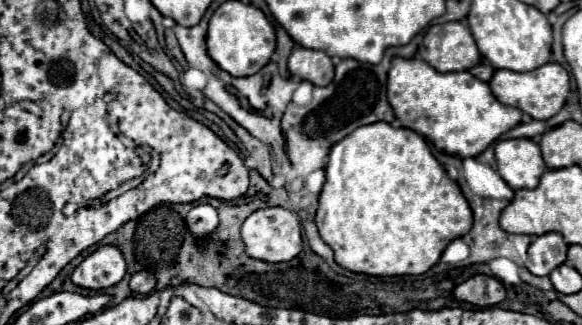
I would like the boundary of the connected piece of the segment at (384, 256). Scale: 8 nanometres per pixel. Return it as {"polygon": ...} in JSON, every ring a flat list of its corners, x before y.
{"polygon":[[384,121,357,128,331,148,325,176,315,222,321,238,333,248,335,262,351,272,369,276,423,274,439,262,451,240,471,230,473,212,459,184,447,176,425,138,409,128,395,128]]}

